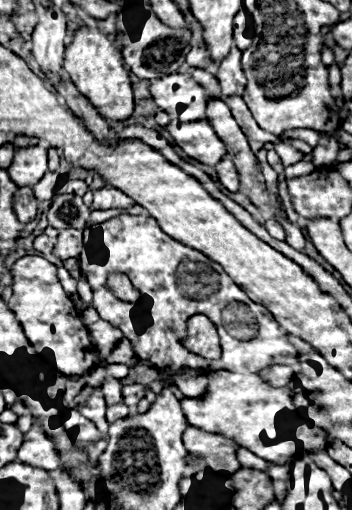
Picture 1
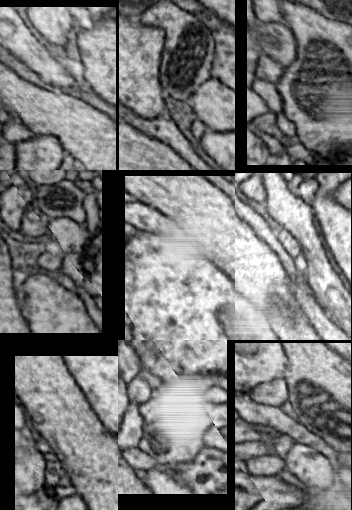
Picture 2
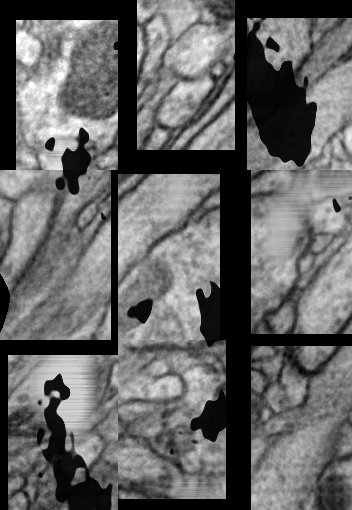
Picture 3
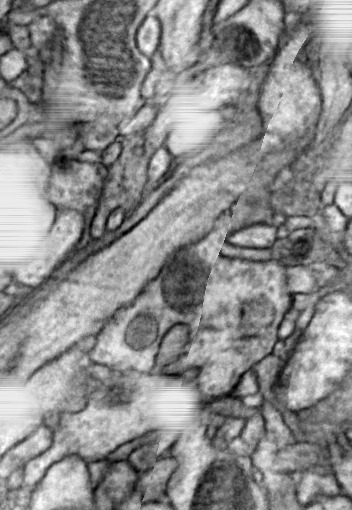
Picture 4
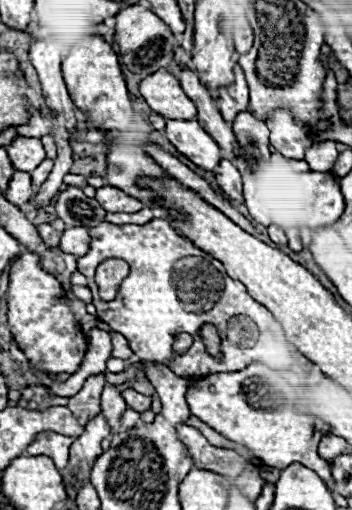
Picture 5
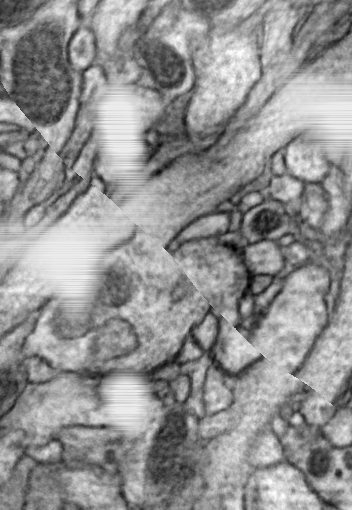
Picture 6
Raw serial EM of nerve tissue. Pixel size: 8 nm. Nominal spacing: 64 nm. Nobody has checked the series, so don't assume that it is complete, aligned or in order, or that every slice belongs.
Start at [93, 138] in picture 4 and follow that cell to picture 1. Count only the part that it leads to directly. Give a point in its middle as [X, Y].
[289, 156]

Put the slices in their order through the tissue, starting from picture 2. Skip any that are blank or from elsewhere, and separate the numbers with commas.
2, 3, 6, 1, 4, 5

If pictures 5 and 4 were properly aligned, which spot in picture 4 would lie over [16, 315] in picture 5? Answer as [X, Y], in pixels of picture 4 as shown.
[350, 354]

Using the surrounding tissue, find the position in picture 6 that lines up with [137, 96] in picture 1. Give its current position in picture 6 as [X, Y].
[184, 115]

